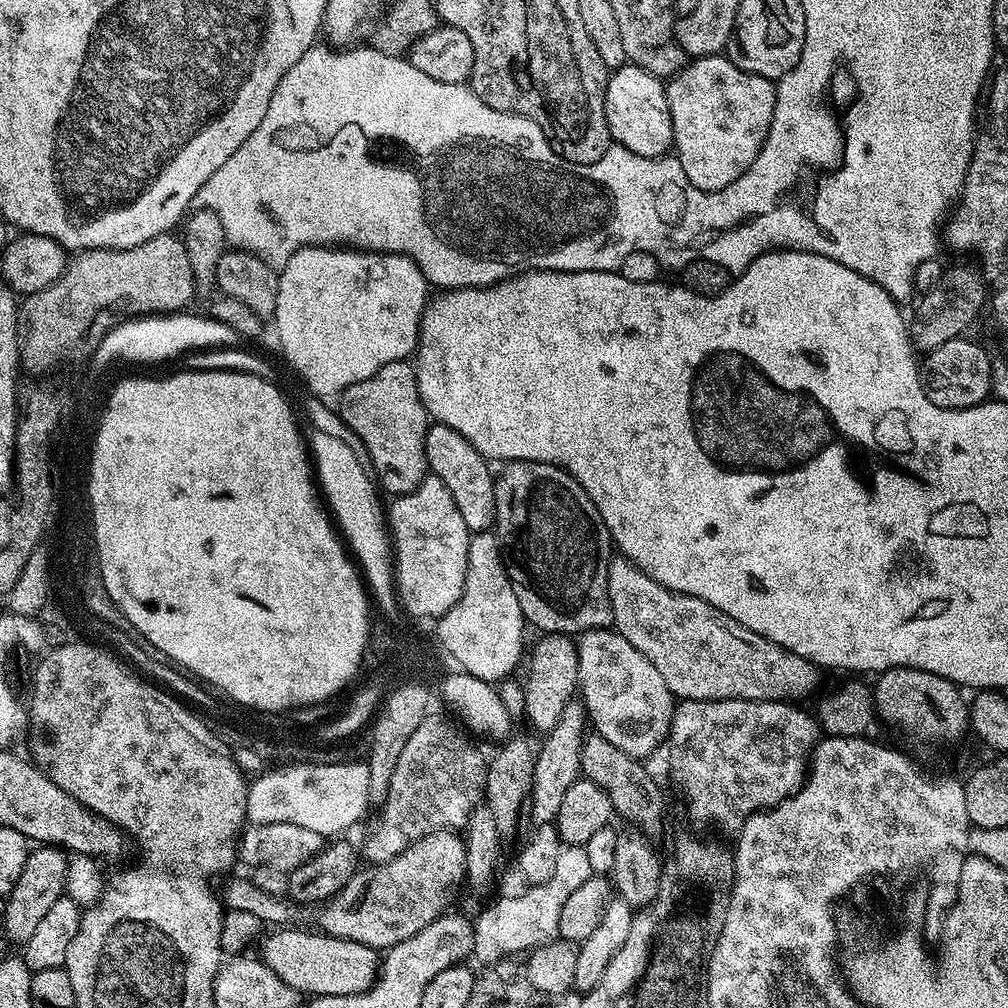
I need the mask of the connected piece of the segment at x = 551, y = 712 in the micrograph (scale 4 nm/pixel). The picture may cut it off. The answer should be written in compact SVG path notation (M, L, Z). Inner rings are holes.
M544 634L536 646L531 647L532 658L528 664L528 677L523 677L526 706L524 716L540 734L552 731L562 715L566 704L574 700L578 692L576 682L578 670L577 641L568 634Z

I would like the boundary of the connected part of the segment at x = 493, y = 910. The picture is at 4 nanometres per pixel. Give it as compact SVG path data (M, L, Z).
M583 846L561 847L554 874L547 882L525 887L525 892L520 892L517 896L504 896L501 900L494 901L480 917L475 917L471 959L477 960L480 966L487 966L498 962L503 956L530 950L534 946L549 944L551 940L557 939L558 917L562 914L562 905L592 875L594 873L590 870L590 862L586 859Z

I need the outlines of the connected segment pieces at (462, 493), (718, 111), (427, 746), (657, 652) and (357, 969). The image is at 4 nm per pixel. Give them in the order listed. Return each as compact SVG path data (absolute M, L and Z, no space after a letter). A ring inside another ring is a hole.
M429 423L426 434L426 462L431 475L446 482L446 490L454 494L454 503L466 522L469 533L486 532L496 522L496 482L491 472L489 461L484 459L458 430L450 430L450 426Z
M721 54L689 59L666 87L674 126L674 155L689 182L698 190L720 192L742 178L766 142L776 105L775 83L742 70Z
M442 714L424 716L394 766L380 816L364 840L364 852L362 848L363 857L365 854L373 865L397 857L427 834L463 829L483 797L487 757L455 719Z
M619 554L613 555L612 559L608 561L608 597L612 607L612 623L615 631L620 632L622 638L626 638L626 642L630 642L630 646L634 646L634 650L638 650L638 654L650 658L650 663L658 669L658 674L662 674L662 679L666 681L666 686L670 686L673 697L679 698L681 701L783 700L785 702L800 702L803 696L810 695L820 684L822 672L817 665L790 650L786 650L782 646L778 646L774 642L770 642L766 638L762 638L762 634L754 634L754 630L746 630L746 626L742 626L742 622L734 622L734 618L722 614L722 610L710 606L710 602L706 602L702 598L694 598L690 594L675 592L658 582L654 582L654 578L647 576L638 566L634 566L625 556Z
M280 926L268 937L259 941L259 959L274 970L286 986L305 997L337 996L364 992L376 980L382 963L377 949L362 946L362 942L350 942L346 938L326 936L319 930L303 932L293 926ZM265 939L265 940L264 940ZM264 940L264 941L263 941Z

